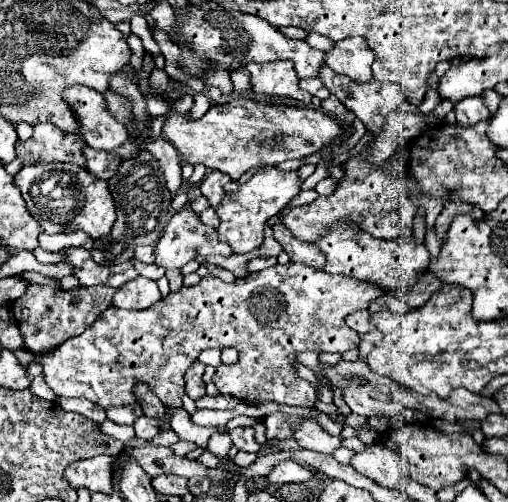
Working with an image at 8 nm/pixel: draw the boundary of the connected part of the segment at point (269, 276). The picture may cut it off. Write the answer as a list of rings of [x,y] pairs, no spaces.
[[[286,263],[274,265],[244,279],[236,279],[234,283],[224,283],[214,277],[200,279],[198,285],[182,287],[176,293],[168,295],[164,301],[154,303],[144,311],[126,311],[108,307],[88,331],[78,337],[64,341],[54,355],[40,357],[38,361],[44,365],[44,377],[50,389],[60,397],[84,397],[102,409],[130,405],[136,401],[132,387],[136,381],[148,383],[154,393],[162,399],[166,407],[182,407],[184,395],[184,373],[192,365],[192,359],[200,355],[202,349],[216,347],[226,349],[234,347],[238,351],[238,361],[232,365],[220,365],[216,373],[216,387],[224,395],[232,395],[240,401],[276,401],[286,405],[306,405],[314,407],[316,389],[298,377],[294,363],[296,355],[302,351],[330,351],[344,353],[352,347],[358,347],[360,337],[356,331],[346,327],[344,317],[348,313],[366,309],[370,299],[376,299],[384,293],[382,287],[346,277],[346,275],[330,275],[326,271],[318,271],[306,267],[304,263]]]

